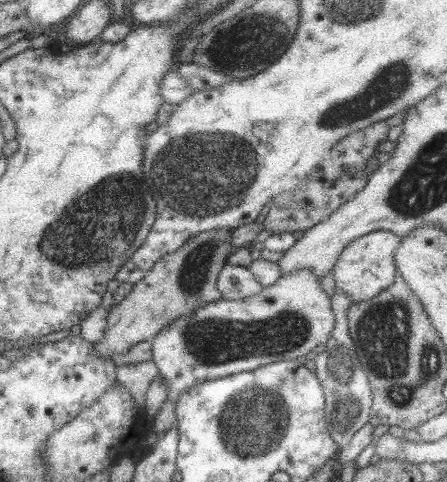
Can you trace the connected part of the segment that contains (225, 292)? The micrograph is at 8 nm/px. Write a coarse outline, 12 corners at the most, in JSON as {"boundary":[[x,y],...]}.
{"boundary":[[228,262],[219,272],[222,299],[239,301],[263,289],[249,267]]}

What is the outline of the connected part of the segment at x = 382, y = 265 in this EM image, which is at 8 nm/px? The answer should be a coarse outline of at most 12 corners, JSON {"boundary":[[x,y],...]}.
{"boundary":[[375,230],[350,242],[333,266],[354,305],[380,294],[398,272],[402,238]]}

